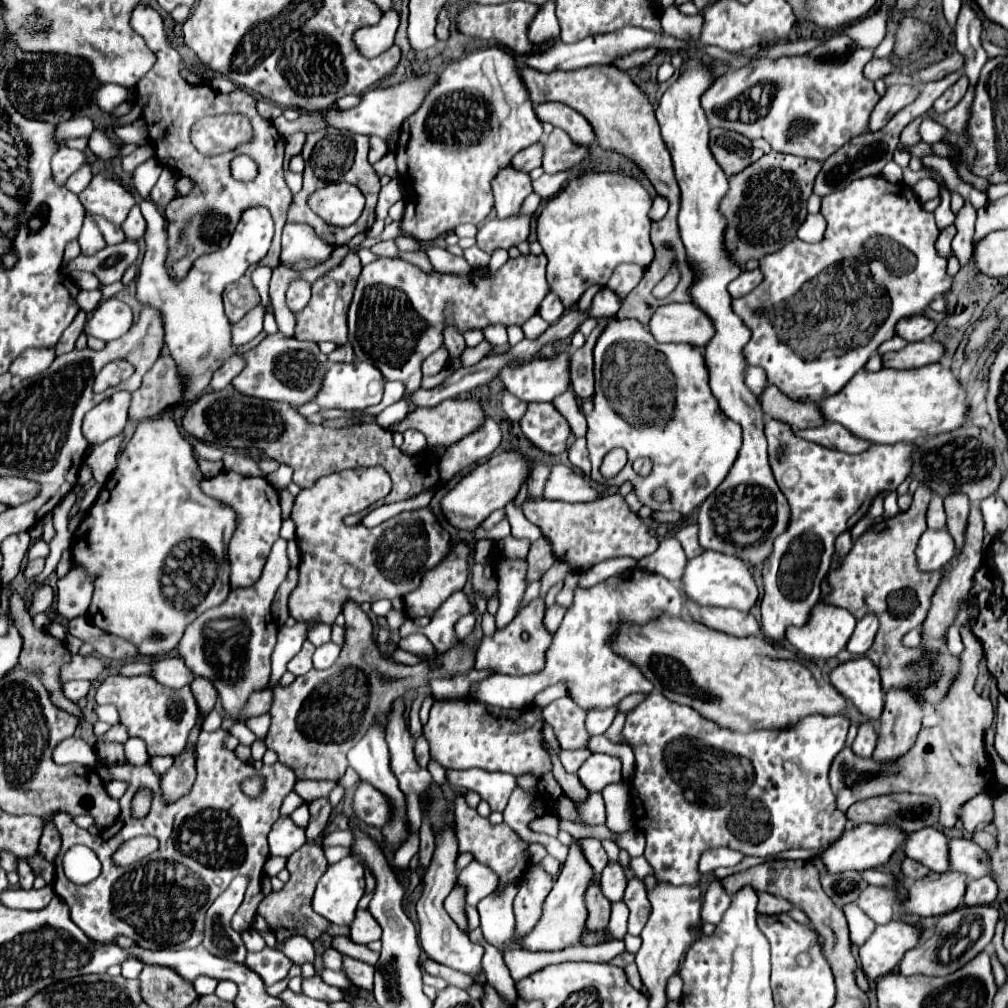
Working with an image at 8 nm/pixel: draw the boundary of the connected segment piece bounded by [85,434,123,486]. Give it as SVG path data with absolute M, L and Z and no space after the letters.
M123 434L111 438L99 446L89 446L85 452L85 464L91 468L93 478L99 486L103 486L105 480L115 470L115 456L121 446L121 440L123 440Z

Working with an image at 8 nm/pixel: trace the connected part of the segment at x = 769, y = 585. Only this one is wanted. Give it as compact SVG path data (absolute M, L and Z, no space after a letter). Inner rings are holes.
M773 420L765 424L765 436L769 440L773 476L791 506L791 524L787 532L775 540L773 554L763 566L765 594L761 598L761 634L775 646L785 638L787 626L807 624L811 610L819 602L821 582L831 568L835 538L853 528L869 512L877 494L897 490L913 466L911 452L915 444L871 444L861 454L845 454L795 438L791 428Z

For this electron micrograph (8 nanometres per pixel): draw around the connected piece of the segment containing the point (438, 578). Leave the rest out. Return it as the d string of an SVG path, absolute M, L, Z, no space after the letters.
M457 544L451 548L447 562L429 570L417 590L405 596L407 618L433 616L435 610L457 590L463 590L469 576L469 546Z

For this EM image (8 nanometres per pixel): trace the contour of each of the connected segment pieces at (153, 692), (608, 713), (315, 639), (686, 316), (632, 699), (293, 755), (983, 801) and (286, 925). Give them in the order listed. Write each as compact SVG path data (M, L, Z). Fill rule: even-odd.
M143 674L135 678L107 676L95 692L97 704L113 704L119 712L119 722L127 728L127 734L141 738L147 744L149 756L181 756L189 746L189 734L197 724L201 710L189 686L179 690L159 684L153 676Z
M615 708L613 710L595 710L591 714L587 714L587 720L585 720L585 730L595 736L595 734L603 734L611 722L615 718Z
M321 624L321 626L315 626L315 628L311 628L309 630L309 642L313 644L313 646L323 646L323 644L327 644L331 640L331 626L327 626L327 624Z
M695 304L661 306L649 330L659 342L685 342L697 348L705 348L715 334L712 320Z
M629 694L627 698L623 698L623 702L619 702L617 706L617 712L623 712L623 714L629 714L641 700L645 698L645 694Z
M357 602L343 604L345 616L345 644L341 656L337 658L331 670L311 670L303 676L297 676L291 686L275 686L273 704L271 704L271 728L267 734L267 748L277 752L279 762L291 766L297 778L315 778L315 780L339 780L343 778L349 762L347 752L365 736L373 722L385 722L389 706L393 700L403 696L407 690L425 686L431 676L451 678L455 674L471 672L475 656L471 648L457 646L447 654L439 654L443 662L441 668L433 670L425 662L415 666L401 666L389 662L375 644L373 624L369 616L361 610Z
M979 796L973 798L971 802L967 802L967 806L963 806L963 830L967 834L973 834L975 828L983 822L991 822L993 820L993 806L991 806L991 798L987 796Z
M303 844L297 852L293 852L287 858L287 870L291 874L289 882L279 892L267 894L259 902L257 914L265 918L267 926L271 928L271 932L275 932L275 936L279 940L289 938L291 934L303 934L303 936L309 936L309 940L315 940L329 926L329 922L325 918L319 918L319 914L315 914L311 910L311 894L315 892L317 880L323 876L323 870L327 870L327 860L323 856L323 848L317 844Z

